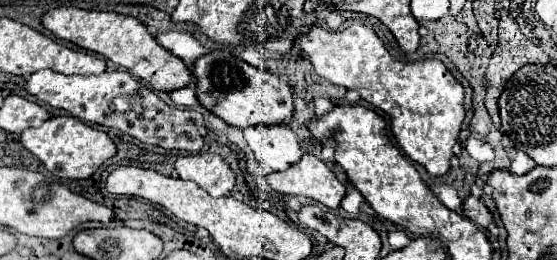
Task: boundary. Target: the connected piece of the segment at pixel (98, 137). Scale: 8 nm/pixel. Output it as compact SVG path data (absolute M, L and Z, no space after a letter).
M70 115L50 117L40 127L26 129L20 137L22 145L34 153L46 165L46 169L52 171L52 175L60 179L88 179L116 153L116 145L104 131Z

